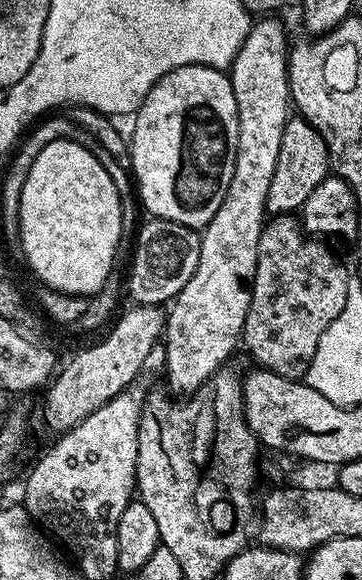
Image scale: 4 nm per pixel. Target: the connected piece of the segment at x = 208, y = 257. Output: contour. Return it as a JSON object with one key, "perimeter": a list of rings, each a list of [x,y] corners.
{"perimeter":[[[260,18],[253,23],[252,28],[246,34],[246,42],[242,42],[238,54],[232,59],[230,79],[232,81],[232,89],[234,90],[234,102],[238,106],[238,146],[236,147],[236,157],[234,158],[234,174],[230,174],[230,186],[226,190],[226,198],[222,198],[222,206],[218,206],[214,218],[210,218],[208,225],[202,229],[200,253],[198,254],[198,270],[194,270],[190,282],[186,282],[186,286],[182,286],[182,290],[178,293],[175,300],[171,301],[170,307],[166,312],[164,334],[162,337],[162,347],[164,349],[164,367],[162,369],[162,376],[165,376],[165,378],[168,379],[168,384],[173,388],[173,390],[171,389],[173,393],[194,393],[204,385],[204,383],[211,380],[216,372],[221,371],[221,369],[227,365],[224,363],[227,362],[228,355],[235,350],[236,344],[238,348],[244,335],[244,323],[246,322],[246,314],[248,313],[250,298],[252,297],[252,279],[254,278],[254,270],[256,269],[256,263],[258,262],[258,242],[260,241],[260,235],[262,234],[262,230],[266,223],[266,213],[268,212],[270,182],[274,178],[274,166],[278,166],[278,150],[282,150],[282,130],[290,118],[290,93],[288,90],[289,51],[290,39],[288,40],[287,30],[276,21],[276,18]]]}

